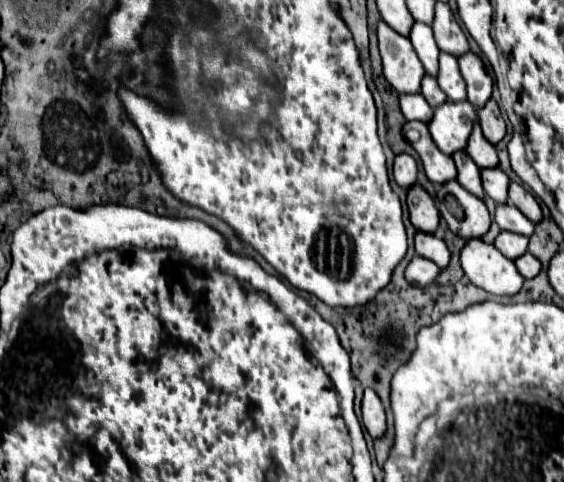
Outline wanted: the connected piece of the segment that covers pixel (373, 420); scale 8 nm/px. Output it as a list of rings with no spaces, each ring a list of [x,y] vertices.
[[[365,389],[363,395],[363,425],[367,427],[373,439],[385,433],[385,411],[373,389]]]

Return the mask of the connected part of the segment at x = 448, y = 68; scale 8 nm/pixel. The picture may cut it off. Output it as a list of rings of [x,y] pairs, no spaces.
[[[447,53],[439,55],[439,87],[445,91],[447,99],[451,101],[465,101],[467,99],[467,91],[463,85],[463,75],[459,73],[459,65],[457,65],[457,57],[451,57]]]

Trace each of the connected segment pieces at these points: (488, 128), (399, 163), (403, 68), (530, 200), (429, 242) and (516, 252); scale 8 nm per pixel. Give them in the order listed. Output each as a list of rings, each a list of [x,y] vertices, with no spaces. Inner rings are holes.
[[[489,99],[487,105],[479,111],[479,121],[481,121],[483,135],[489,143],[497,145],[505,137],[505,121],[501,117],[501,111],[495,99]]]
[[[399,153],[395,157],[393,177],[405,189],[415,185],[417,183],[417,161],[415,161],[415,157],[411,157],[409,153]]]
[[[379,21],[377,37],[385,79],[397,93],[419,93],[425,71],[409,37],[395,33],[385,21]]]
[[[511,183],[509,185],[509,203],[513,203],[523,215],[527,215],[533,223],[541,221],[541,207],[539,203],[535,201],[535,197],[525,189],[521,187],[519,183]]]
[[[417,231],[417,235],[415,235],[415,251],[417,251],[417,255],[421,255],[425,259],[435,261],[441,269],[445,269],[449,259],[451,259],[451,253],[449,253],[445,241],[441,237],[433,235],[433,233]]]
[[[501,231],[499,237],[495,239],[495,247],[509,259],[517,259],[521,257],[525,251],[527,251],[527,237],[519,235],[519,233],[507,233],[507,231]]]

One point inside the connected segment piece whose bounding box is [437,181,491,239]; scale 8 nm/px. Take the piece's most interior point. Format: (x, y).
(475, 223)

